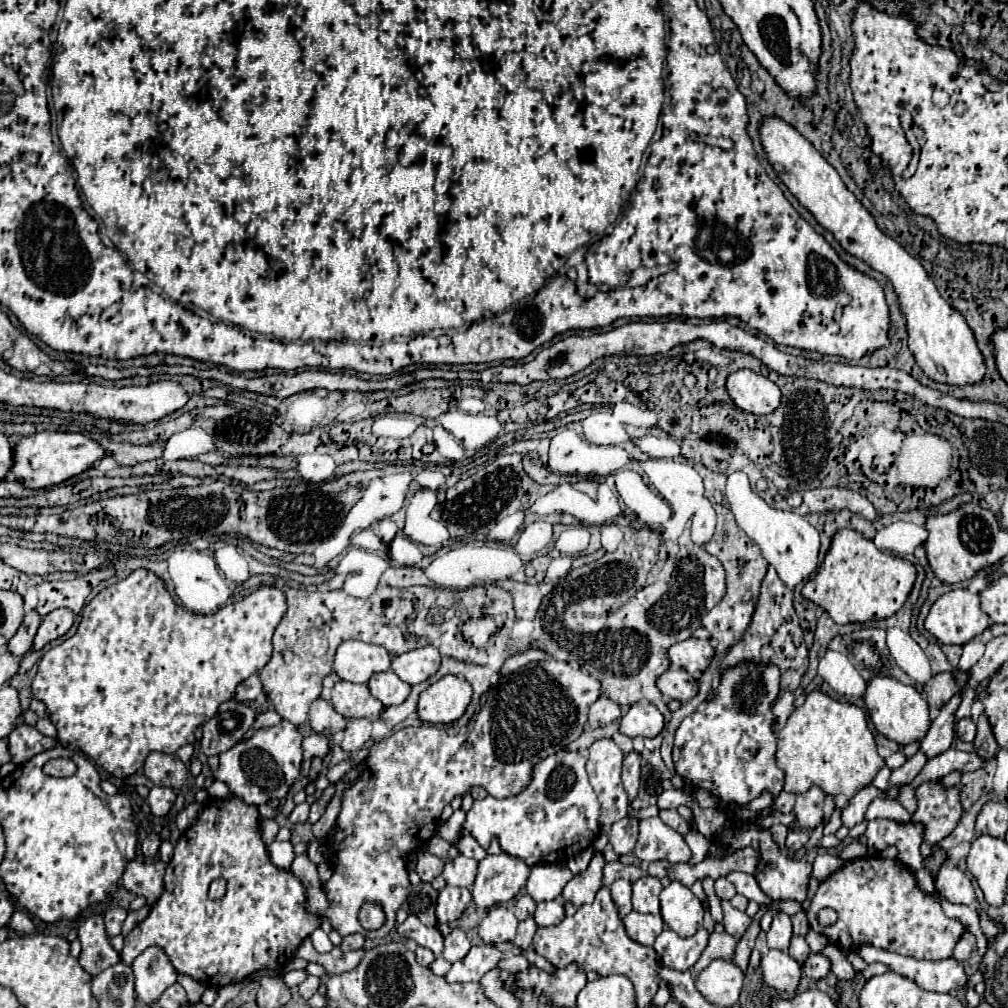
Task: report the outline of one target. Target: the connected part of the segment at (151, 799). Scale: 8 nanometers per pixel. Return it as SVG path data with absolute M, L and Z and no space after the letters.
M154 786L148 794L148 804L154 816L166 816L176 802L176 792L166 786Z

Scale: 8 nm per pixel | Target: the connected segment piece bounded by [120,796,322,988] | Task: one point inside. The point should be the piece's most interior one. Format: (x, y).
(262, 919)

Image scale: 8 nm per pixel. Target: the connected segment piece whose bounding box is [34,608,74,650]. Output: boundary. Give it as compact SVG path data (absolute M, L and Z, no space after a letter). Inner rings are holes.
M58 608L56 612L44 616L38 634L34 638L34 650L42 650L48 642L54 642L56 638L64 636L72 624L74 624L74 614L68 612L68 608Z

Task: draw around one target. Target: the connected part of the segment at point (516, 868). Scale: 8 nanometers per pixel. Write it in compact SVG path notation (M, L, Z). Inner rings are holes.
M508 854L486 856L478 862L478 874L472 884L472 900L478 908L490 908L512 900L526 884L530 868Z

